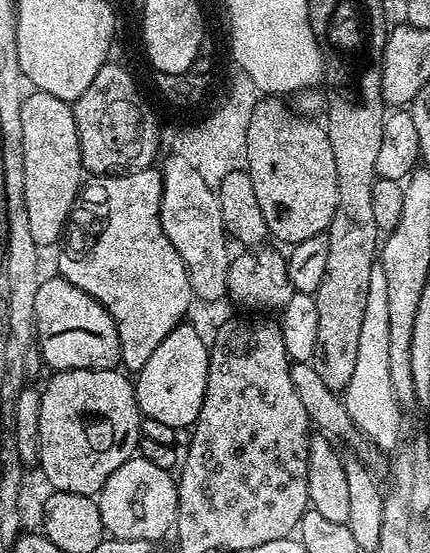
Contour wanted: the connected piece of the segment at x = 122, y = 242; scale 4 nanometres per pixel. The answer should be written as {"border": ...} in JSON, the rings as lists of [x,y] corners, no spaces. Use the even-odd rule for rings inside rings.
{"border":[[[154,168],[91,177],[78,191],[78,199],[70,210],[69,229],[65,231],[62,251],[58,254],[57,273],[76,284],[76,288],[88,292],[88,296],[96,299],[112,316],[118,333],[121,365],[130,372],[142,370],[160,340],[183,325],[185,318],[182,317],[192,301],[184,260],[161,228],[161,198],[162,175]]]}

